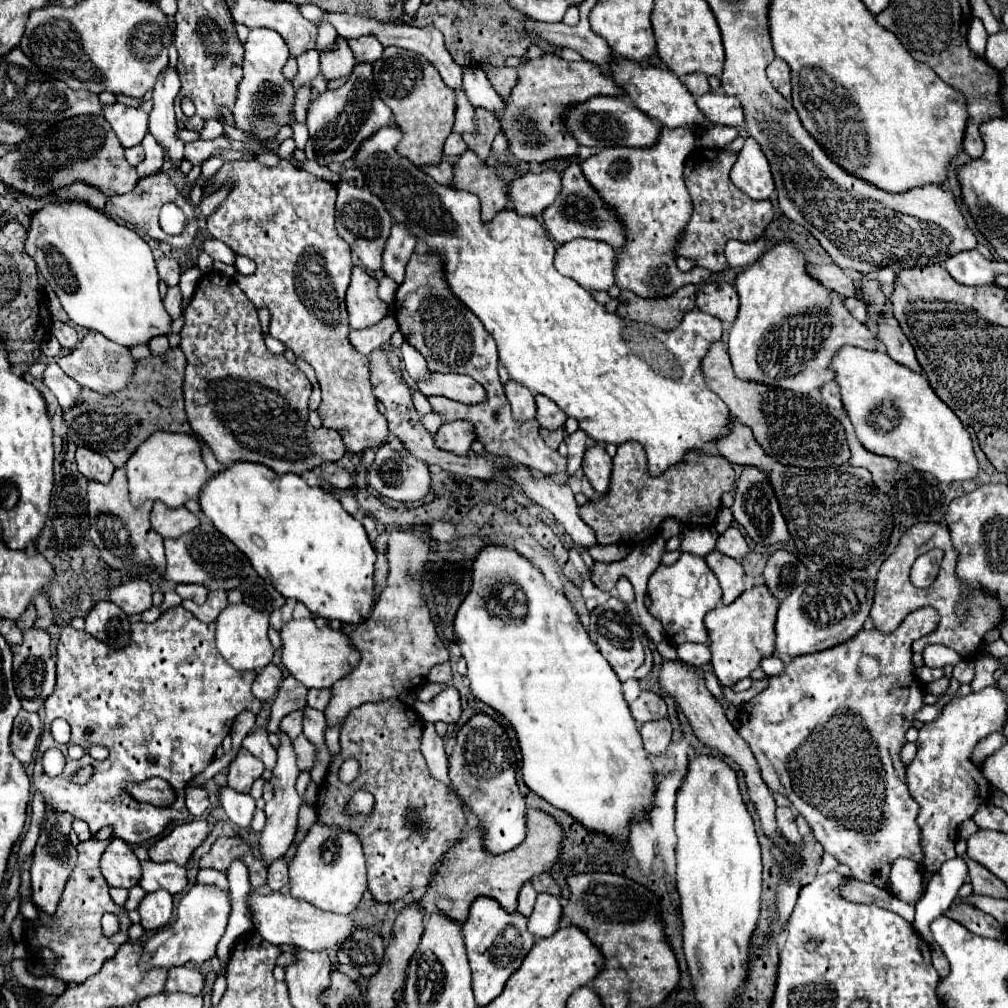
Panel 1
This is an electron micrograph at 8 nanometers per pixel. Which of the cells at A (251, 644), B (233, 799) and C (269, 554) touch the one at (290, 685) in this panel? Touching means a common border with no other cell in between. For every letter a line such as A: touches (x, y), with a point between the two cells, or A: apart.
A: apart
B: apart
C: apart

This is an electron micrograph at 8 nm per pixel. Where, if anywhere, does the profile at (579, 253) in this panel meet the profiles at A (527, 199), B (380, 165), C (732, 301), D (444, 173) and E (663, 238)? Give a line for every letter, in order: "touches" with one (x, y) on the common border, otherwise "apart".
A: apart
B: touches (567, 276)
C: apart
D: apart
E: touches (614, 267)

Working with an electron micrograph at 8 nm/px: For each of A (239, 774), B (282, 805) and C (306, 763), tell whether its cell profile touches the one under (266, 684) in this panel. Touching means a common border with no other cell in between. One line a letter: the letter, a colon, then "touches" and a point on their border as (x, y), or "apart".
A: apart
B: apart
C: apart

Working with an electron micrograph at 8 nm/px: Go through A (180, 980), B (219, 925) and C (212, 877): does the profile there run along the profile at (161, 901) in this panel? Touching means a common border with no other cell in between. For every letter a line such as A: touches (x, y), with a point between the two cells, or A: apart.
A: apart
B: touches (170, 921)
C: apart

